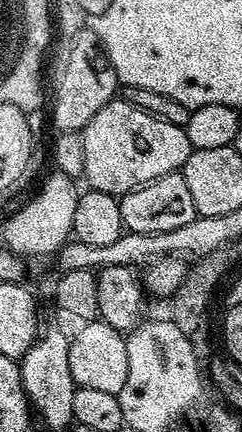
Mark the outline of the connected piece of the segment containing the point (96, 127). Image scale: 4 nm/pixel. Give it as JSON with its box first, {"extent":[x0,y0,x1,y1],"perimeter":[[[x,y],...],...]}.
{"extent":[80,98,189,197],"perimeter":[[[114,98],[87,122],[80,133],[83,142],[84,183],[94,192],[122,197],[160,176],[176,172],[187,162],[189,139],[184,128],[139,110],[124,98]]]}

